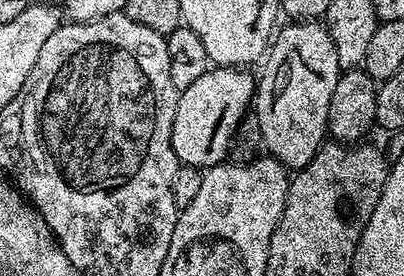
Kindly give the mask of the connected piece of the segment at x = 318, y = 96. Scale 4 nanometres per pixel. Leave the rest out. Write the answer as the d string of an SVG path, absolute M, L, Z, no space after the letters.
M288 22L285 25L271 41L266 59L263 61L264 73L259 73L258 76L254 114L262 130L267 155L273 156L289 170L299 170L308 165L329 135L330 98L334 98L334 86L338 86L342 69L338 62L338 50L334 50L334 42L323 23Z

